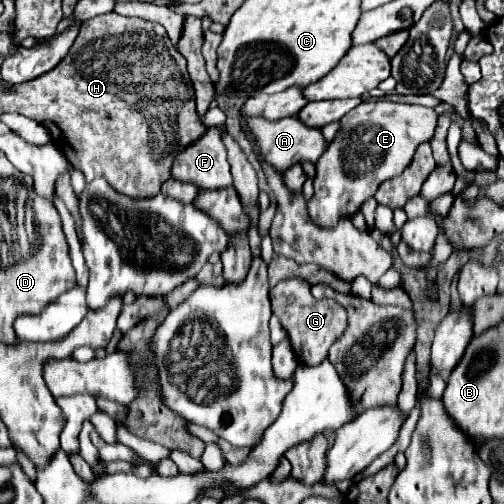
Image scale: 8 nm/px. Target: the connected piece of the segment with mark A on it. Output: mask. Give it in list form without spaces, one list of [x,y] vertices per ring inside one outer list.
[[[252,117],[248,119],[248,129],[254,137],[254,145],[262,157],[264,163],[268,163],[276,173],[284,173],[288,167],[302,163],[302,161],[316,161],[316,157],[320,157],[326,149],[326,141],[320,133],[320,129],[312,129],[306,127],[298,121],[298,117],[286,117],[280,121],[266,121],[262,117]]]

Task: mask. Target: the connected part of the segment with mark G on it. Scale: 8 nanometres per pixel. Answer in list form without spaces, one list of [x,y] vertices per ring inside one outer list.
[[[300,277],[284,279],[274,289],[270,289],[272,299],[272,313],[280,319],[282,327],[290,335],[292,349],[300,363],[306,365],[318,365],[328,357],[328,349],[334,345],[334,341],[340,339],[340,333],[344,333],[348,325],[348,313],[346,309],[340,309],[333,299],[314,299],[310,295],[310,283]]]

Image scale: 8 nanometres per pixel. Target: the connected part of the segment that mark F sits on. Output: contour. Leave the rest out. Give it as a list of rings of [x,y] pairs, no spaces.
[[[226,127],[208,129],[198,141],[184,147],[172,163],[172,177],[192,181],[204,189],[224,189],[232,185],[232,173],[222,141]]]

